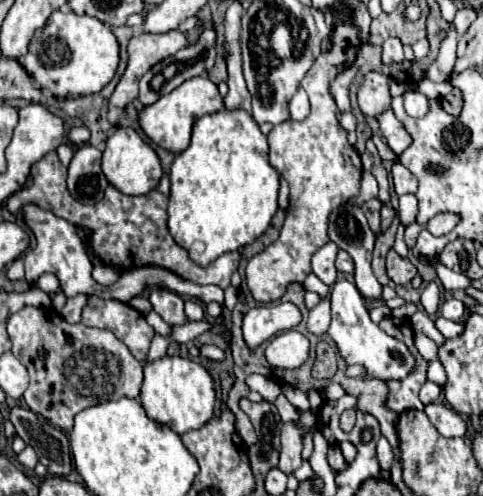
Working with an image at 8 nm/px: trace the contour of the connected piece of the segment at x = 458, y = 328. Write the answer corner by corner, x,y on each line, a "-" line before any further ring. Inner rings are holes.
442,316
436,318
436,328
442,332
444,338
458,338
462,332
464,332
464,326
458,324
458,322
450,322
450,320
444,320

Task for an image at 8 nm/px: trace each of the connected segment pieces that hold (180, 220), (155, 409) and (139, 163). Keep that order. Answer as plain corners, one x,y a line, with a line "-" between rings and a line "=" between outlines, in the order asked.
222,108
216,114
202,116
192,130
190,148
180,152
170,170
170,202
168,202
168,230
174,242
188,252
188,258
200,268
210,266
226,252
236,252
254,244
270,226
278,210
280,176
268,162
268,142
258,124
246,112
232,112
=
164,356
152,364
144,364
144,384
140,392
140,402
148,418
172,428
176,434
186,434
190,430
202,428
214,416
214,380
208,370
198,362
180,356
=
116,128
114,134
106,140
102,154
102,172
108,182
128,196
140,196
154,190
162,178
162,164
156,152
136,134
134,128

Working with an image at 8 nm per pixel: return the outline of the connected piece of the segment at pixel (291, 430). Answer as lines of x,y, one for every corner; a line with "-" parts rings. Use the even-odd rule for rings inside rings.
308,410
308,412
302,412
300,414
300,422
298,424
284,424
282,426
282,436
280,436
280,462
278,462
278,468
286,474
292,474
300,464
302,464
302,458
300,458
300,452
302,452
302,432
310,426
316,424
316,416

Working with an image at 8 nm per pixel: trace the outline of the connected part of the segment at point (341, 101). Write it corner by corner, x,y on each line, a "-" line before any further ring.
350,66
342,74
338,74
330,86
340,112
350,112
350,84
356,74
358,74
358,66

